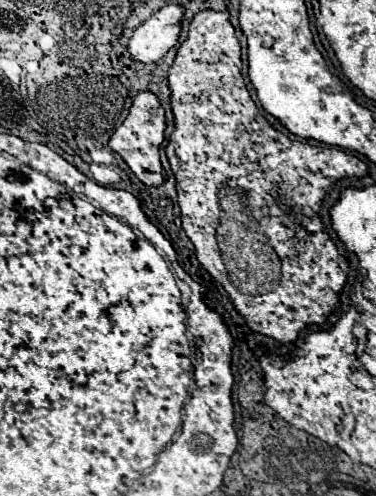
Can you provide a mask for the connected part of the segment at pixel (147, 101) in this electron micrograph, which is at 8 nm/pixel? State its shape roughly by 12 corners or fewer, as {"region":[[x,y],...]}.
{"region":[[138,92],[110,148],[148,186],[162,184],[166,116]]}

